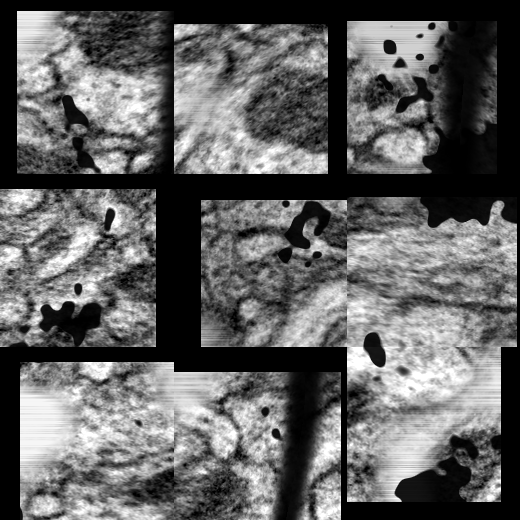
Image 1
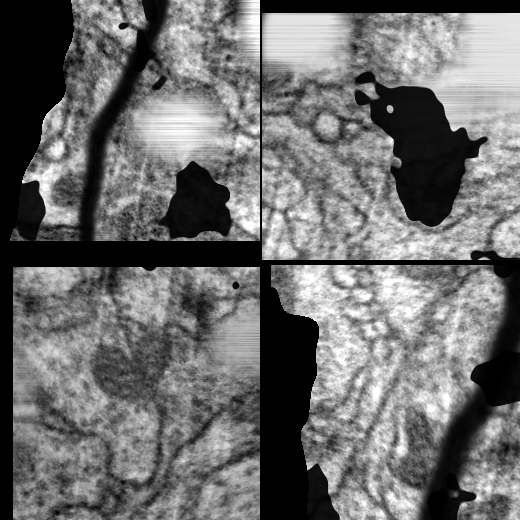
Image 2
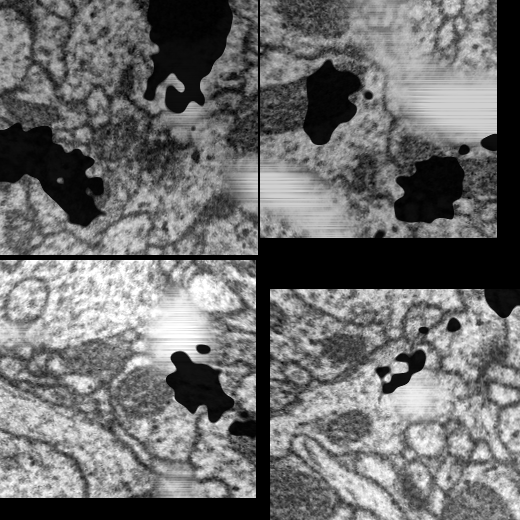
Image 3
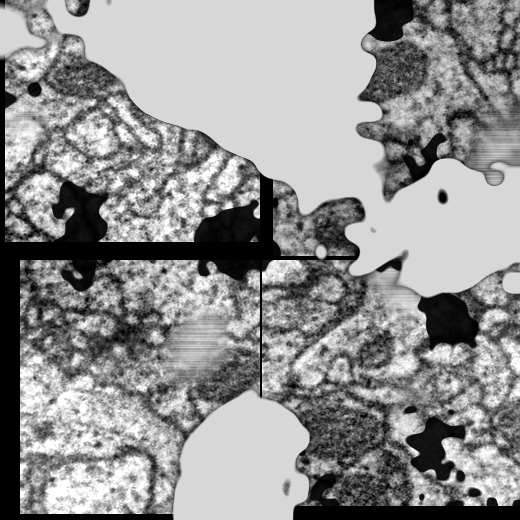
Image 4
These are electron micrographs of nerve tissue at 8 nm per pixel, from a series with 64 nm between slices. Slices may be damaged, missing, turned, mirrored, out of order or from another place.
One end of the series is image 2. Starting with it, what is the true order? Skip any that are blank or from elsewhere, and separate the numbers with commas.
2, 4, 1, 3

